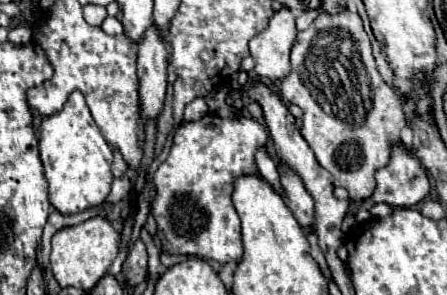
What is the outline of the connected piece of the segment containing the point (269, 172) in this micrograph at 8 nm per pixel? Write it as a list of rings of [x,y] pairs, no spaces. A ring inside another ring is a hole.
[[[260,148],[256,152],[256,162],[261,176],[274,188],[281,196],[284,196],[284,190],[280,183],[280,176],[273,159],[268,155],[266,149]]]

